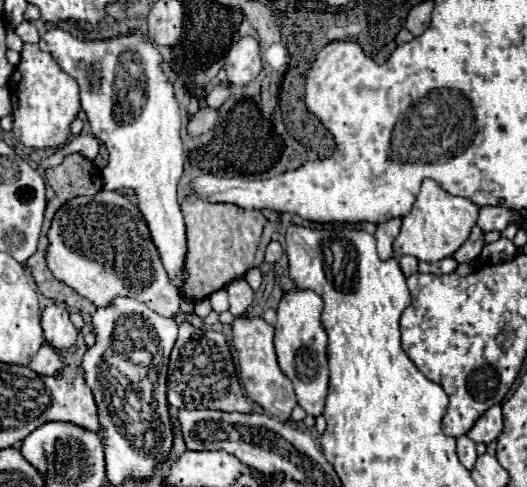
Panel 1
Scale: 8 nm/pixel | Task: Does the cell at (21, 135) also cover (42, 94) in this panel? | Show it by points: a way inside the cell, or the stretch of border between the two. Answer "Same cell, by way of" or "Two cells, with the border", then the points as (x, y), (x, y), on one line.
Same cell, by way of (36, 129)

